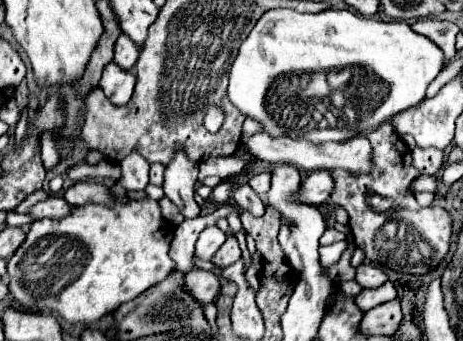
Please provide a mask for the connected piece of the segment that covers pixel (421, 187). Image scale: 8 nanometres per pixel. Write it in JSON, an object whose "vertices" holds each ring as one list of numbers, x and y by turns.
{"vertices":[[420,176,414,182,412,190,414,192,432,192,432,194,436,194,438,192,438,180,436,180,436,176]]}

